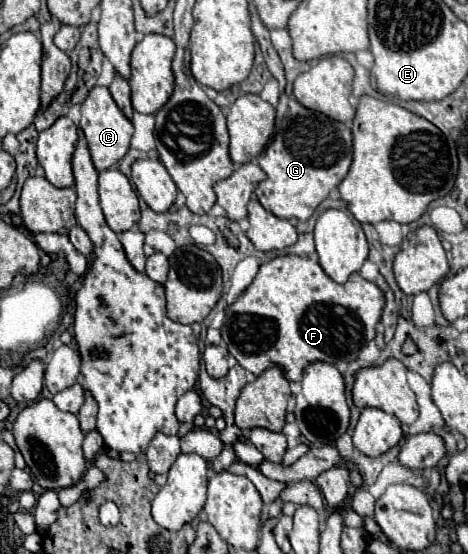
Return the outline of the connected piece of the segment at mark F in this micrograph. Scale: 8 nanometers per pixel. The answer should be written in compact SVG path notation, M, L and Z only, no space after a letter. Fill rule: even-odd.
M278 256L260 266L258 276L248 286L246 294L240 296L226 310L226 320L222 326L222 338L226 342L228 352L240 362L242 368L260 376L270 364L278 364L284 370L288 380L300 380L302 370L310 362L330 362L336 364L340 360L356 360L360 350L374 340L376 324L380 322L384 308L384 292L374 284L364 280L360 274L352 274L346 284L334 282L326 276L316 260L306 256Z

